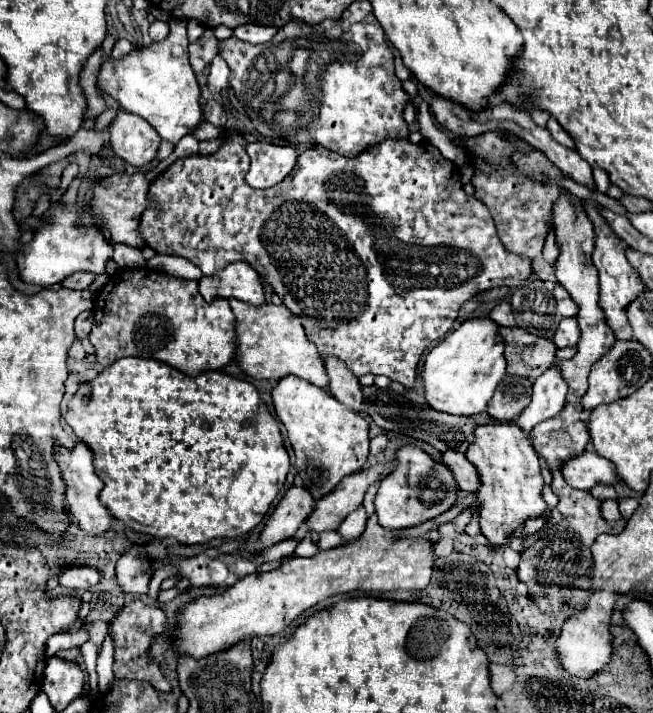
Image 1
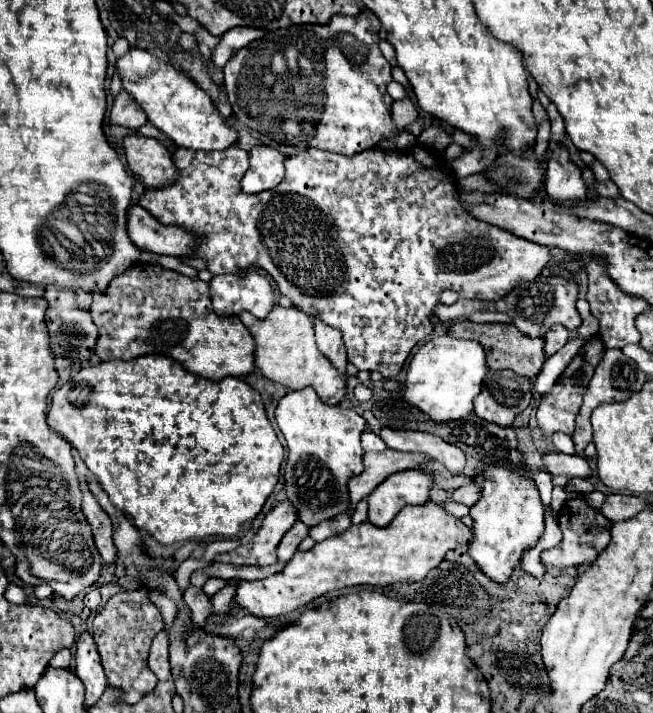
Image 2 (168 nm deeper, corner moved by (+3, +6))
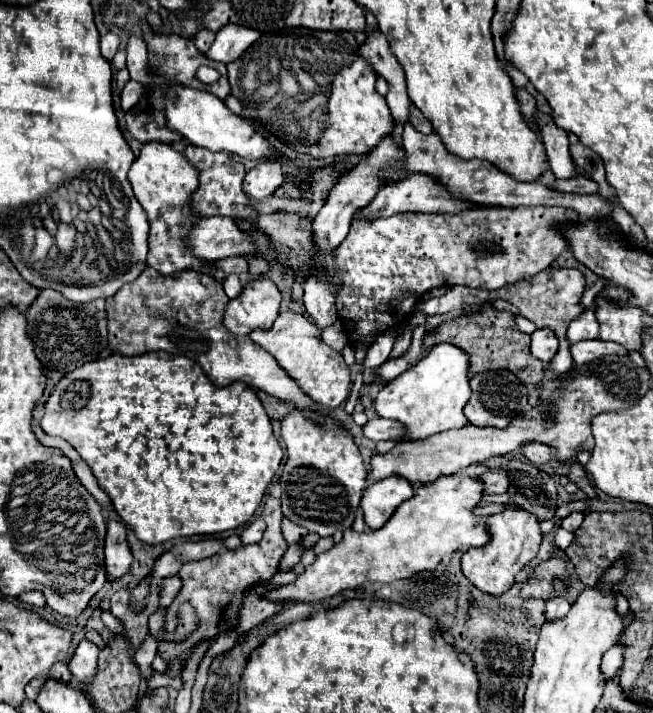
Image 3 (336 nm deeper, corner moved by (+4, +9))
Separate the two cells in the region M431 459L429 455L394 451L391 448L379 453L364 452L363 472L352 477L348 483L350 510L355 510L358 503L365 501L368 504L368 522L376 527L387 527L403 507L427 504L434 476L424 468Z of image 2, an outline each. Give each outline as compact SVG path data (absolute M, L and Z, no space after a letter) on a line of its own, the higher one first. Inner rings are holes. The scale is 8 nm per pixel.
M391 448L379 453L364 452L363 472L352 477L348 483L350 510L355 510L356 505L365 501L389 475L408 470L424 470L431 459L429 455L394 451Z
M408 470L389 475L371 494L366 497L368 504L368 522L376 527L387 527L395 516L405 506L422 506L430 498L430 486L434 481L433 473L429 470Z

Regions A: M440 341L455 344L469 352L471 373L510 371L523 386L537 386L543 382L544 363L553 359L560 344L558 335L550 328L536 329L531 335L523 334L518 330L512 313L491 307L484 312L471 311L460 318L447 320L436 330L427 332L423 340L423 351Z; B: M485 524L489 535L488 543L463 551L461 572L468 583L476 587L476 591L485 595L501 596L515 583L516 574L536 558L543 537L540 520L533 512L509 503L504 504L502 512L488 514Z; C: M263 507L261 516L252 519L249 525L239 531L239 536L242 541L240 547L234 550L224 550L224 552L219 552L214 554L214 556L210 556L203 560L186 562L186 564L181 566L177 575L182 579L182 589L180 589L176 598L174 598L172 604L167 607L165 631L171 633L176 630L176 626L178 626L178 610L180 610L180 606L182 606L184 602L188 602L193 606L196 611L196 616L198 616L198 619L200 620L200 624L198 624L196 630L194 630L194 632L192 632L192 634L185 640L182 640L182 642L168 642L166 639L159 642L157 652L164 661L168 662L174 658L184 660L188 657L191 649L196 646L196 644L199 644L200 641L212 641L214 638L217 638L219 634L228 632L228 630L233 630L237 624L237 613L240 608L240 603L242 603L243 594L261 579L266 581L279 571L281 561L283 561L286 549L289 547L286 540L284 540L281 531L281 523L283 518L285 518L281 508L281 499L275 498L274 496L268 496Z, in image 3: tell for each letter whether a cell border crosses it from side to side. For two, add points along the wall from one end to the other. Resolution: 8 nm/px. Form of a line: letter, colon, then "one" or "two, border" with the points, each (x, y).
A: two, border (531, 335), (529, 350), (543, 363)
B: one
C: two, border (261, 516), (265, 523), (265, 530), (261, 538), (256, 543), (241, 545)

